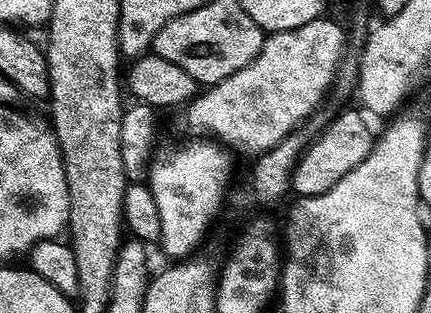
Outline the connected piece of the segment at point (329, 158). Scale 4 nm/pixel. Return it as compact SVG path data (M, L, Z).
M349 109L332 122L329 121L304 150L292 172L291 187L294 192L297 191L298 196L315 197L317 194L324 194L371 153L375 139L373 133L371 137L369 127L363 119L364 114L357 111Z

